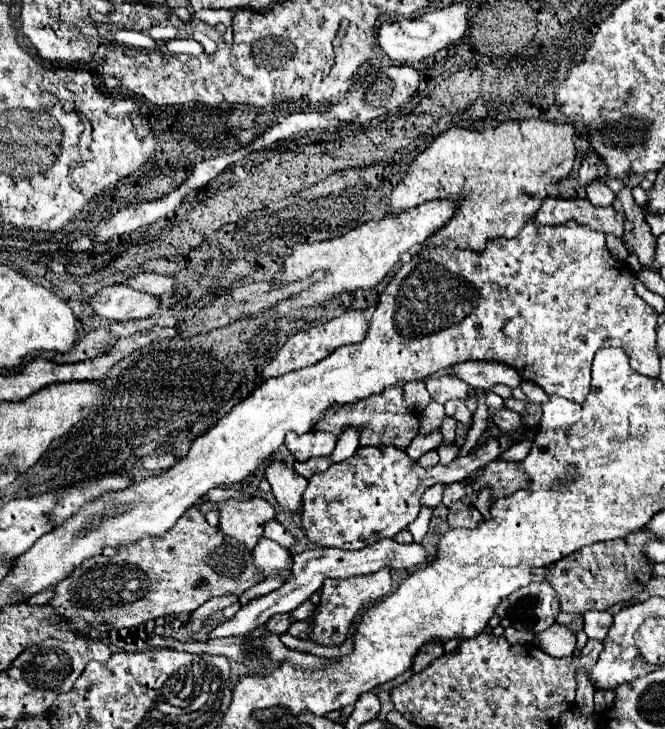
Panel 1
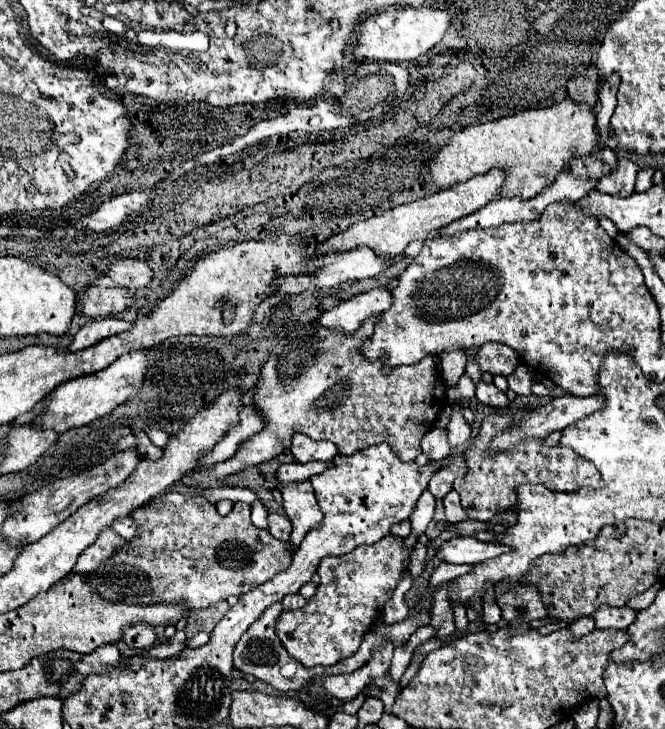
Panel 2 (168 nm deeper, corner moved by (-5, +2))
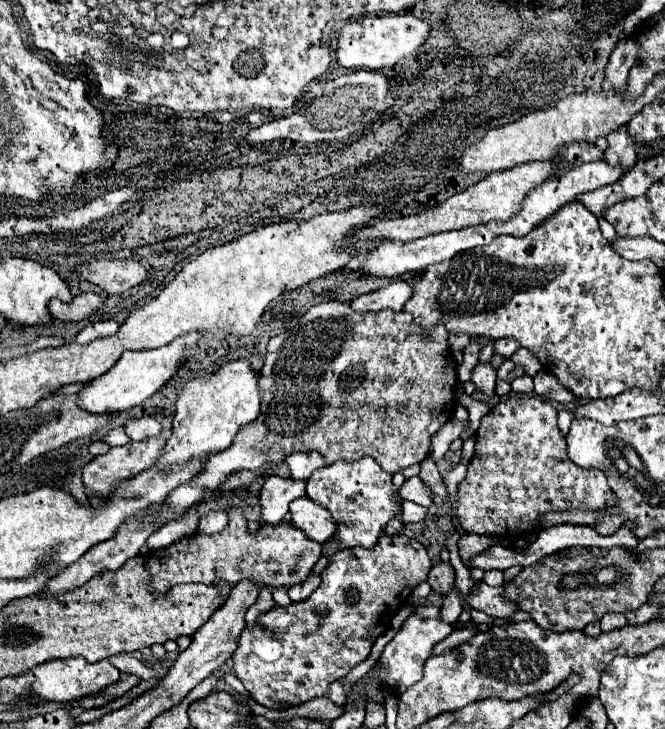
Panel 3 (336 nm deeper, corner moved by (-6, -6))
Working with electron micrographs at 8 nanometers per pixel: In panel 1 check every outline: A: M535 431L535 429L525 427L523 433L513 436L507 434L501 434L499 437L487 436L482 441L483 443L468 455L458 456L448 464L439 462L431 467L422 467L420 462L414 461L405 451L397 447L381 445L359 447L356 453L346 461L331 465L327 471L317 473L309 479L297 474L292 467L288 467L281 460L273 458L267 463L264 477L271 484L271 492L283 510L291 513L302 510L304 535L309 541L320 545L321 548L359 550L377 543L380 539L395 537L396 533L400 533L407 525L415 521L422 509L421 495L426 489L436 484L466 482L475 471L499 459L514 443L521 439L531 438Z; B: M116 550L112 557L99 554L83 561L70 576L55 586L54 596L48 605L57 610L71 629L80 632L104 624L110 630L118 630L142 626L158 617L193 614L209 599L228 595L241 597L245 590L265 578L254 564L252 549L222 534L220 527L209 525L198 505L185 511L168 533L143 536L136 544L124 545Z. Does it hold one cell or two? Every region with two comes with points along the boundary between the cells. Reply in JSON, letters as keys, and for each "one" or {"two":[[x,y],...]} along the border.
{"A":{"two":[[308,479],[301,498],[302,509]]},"B":"one"}

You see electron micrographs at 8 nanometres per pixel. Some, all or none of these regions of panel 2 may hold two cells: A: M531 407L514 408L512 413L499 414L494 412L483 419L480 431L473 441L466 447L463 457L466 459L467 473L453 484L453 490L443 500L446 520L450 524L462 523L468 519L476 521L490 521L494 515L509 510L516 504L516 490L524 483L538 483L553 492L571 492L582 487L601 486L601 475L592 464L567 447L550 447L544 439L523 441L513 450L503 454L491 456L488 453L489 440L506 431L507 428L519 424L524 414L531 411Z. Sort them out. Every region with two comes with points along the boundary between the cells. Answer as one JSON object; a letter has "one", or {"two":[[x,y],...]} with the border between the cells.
{"A":{"two":[[452,490],[458,495],[461,506],[469,518]]}}

